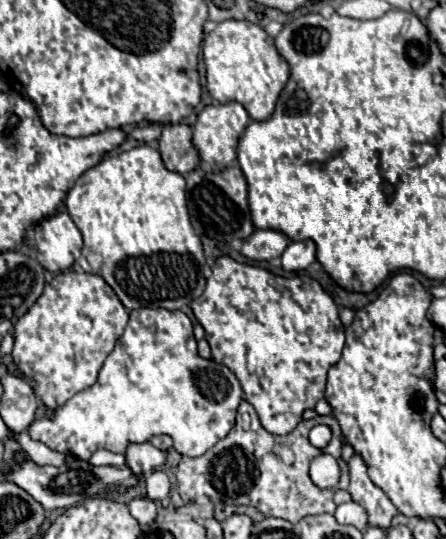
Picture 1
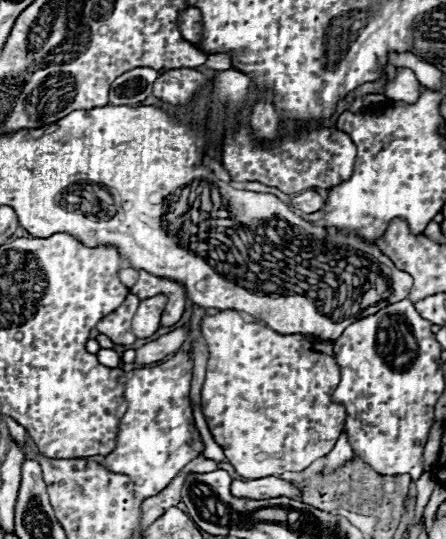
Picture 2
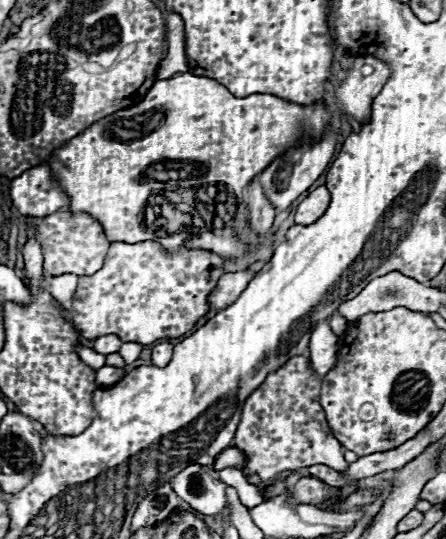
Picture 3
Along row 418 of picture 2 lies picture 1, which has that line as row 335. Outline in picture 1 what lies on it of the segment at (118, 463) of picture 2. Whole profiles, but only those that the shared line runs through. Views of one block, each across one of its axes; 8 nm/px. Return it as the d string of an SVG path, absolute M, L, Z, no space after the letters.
M138 308L130 312L130 322L114 350L104 360L96 384L74 394L52 414L34 420L28 426L28 436L46 444L50 450L64 452L68 462L88 460L98 448L124 454L128 444L148 442L156 434L172 436L174 448L180 454L202 456L232 430L240 400L242 388L238 378L226 366L198 356L192 322L184 312L170 312L166 308Z

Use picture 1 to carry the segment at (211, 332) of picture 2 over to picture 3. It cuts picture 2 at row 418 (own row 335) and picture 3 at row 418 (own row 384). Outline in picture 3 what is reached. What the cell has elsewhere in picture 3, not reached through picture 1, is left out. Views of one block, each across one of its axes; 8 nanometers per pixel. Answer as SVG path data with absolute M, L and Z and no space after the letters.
M294 356L276 372L268 374L264 384L244 402L242 420L234 436L236 448L246 456L246 466L242 470L246 476L258 472L264 480L260 486L268 486L274 484L276 474L282 470L308 468L312 464L328 464L336 468L336 472L348 468L342 446L332 436L318 398L320 380L306 356Z

